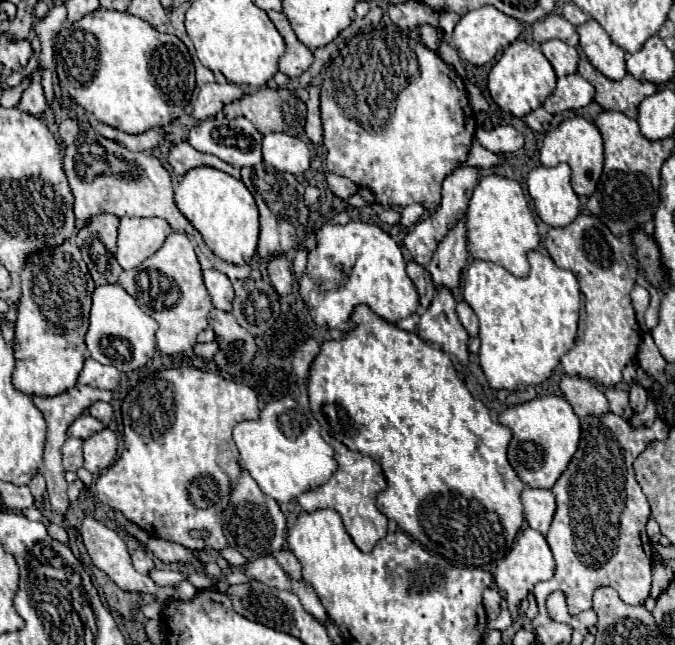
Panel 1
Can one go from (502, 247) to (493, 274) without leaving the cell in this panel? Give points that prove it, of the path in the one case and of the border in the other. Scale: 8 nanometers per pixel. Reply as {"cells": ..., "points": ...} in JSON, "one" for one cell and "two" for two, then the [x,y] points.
{"cells":"two","points":[[470,259],[491,261],[501,265],[506,271],[509,271],[516,277],[525,277],[529,273],[527,254],[530,251],[540,249]]}

